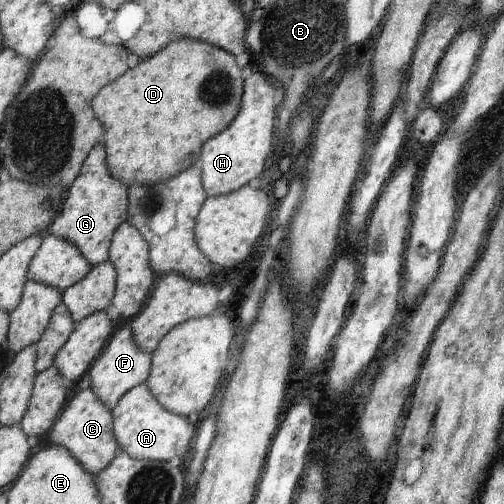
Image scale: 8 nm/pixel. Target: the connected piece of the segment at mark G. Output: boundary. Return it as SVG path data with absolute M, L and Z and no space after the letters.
M101 140L87 157L82 166L82 174L70 186L67 200L63 203L63 212L59 213L59 218L48 228L48 233L77 245L93 268L110 260L110 246L115 231L128 222L129 208L129 187L111 174L106 146Z

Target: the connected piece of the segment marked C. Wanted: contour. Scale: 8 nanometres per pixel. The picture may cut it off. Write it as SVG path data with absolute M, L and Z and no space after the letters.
M85 383L81 384L81 390L69 401L67 408L62 410L62 414L53 425L52 432L50 432L50 442L69 450L88 473L91 473L94 477L97 476L121 452L114 433L112 410L102 403L94 389Z

